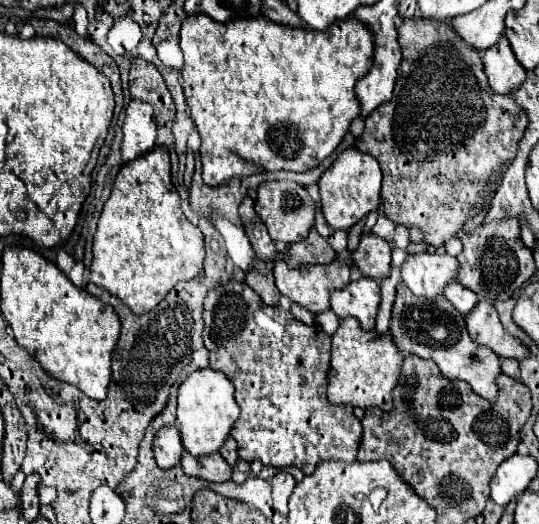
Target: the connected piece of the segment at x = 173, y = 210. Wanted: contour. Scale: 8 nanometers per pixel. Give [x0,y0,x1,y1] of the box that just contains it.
[91,148,203,314]

